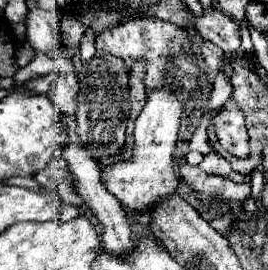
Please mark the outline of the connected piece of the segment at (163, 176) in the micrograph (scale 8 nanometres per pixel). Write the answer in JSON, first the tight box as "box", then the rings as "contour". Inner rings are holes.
{"box":[101,70,187,212],"contour":[[[167,70],[163,82],[149,92],[147,104],[135,122],[133,158],[129,162],[105,166],[101,170],[105,188],[129,210],[145,212],[151,204],[171,196],[179,188],[179,172],[173,168],[173,148],[179,140],[179,128],[187,112],[187,102],[179,98],[181,90],[179,78]]]}

